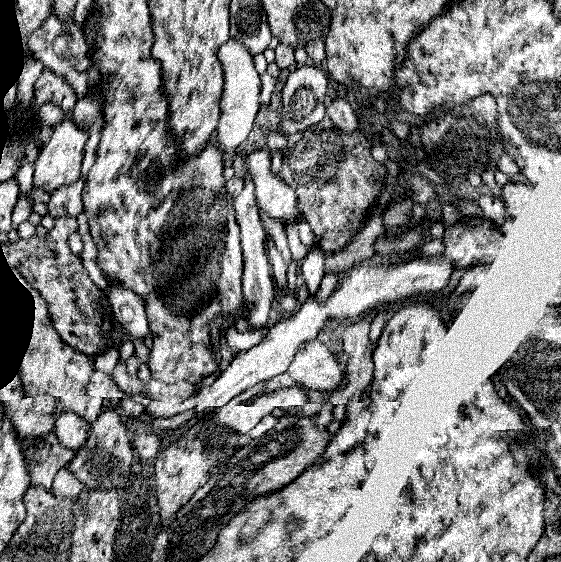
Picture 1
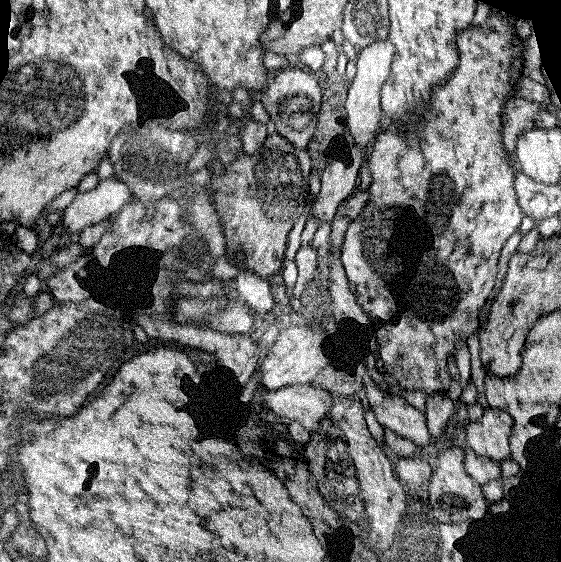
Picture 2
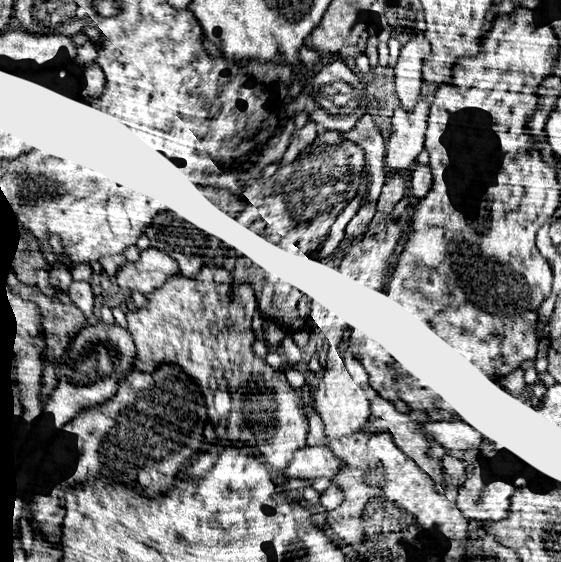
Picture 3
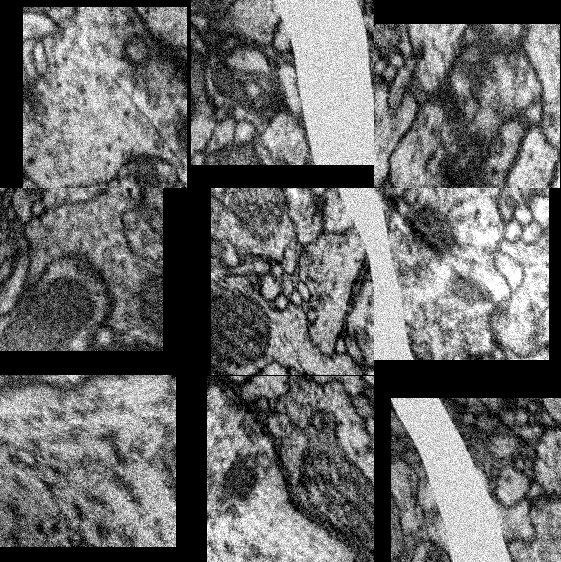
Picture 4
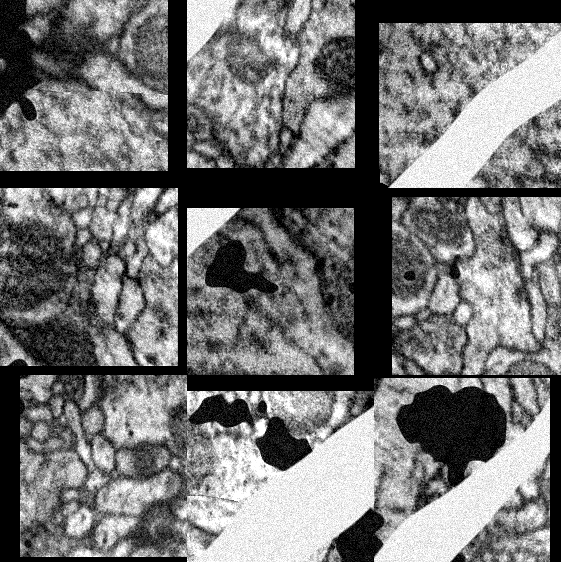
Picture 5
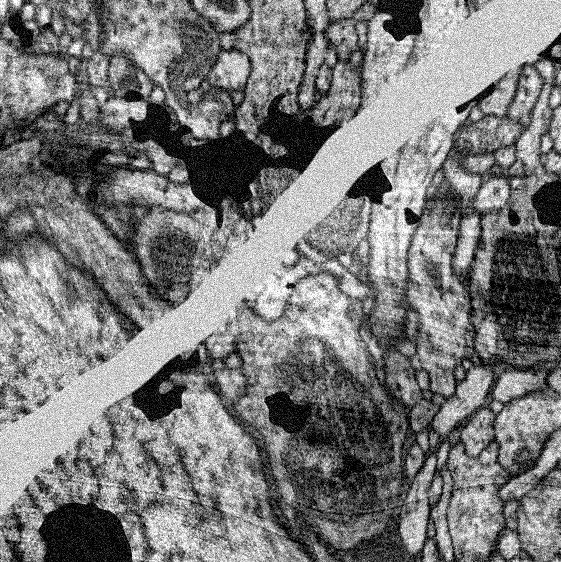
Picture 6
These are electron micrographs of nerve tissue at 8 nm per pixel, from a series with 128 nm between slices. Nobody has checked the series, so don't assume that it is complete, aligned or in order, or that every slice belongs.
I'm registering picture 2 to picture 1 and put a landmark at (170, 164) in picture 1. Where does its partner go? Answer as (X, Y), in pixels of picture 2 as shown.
(425, 175)

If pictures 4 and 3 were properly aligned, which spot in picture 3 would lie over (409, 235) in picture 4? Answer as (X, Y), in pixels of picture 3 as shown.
(450, 231)

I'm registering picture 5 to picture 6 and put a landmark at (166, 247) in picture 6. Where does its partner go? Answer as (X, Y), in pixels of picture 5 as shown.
(157, 44)

